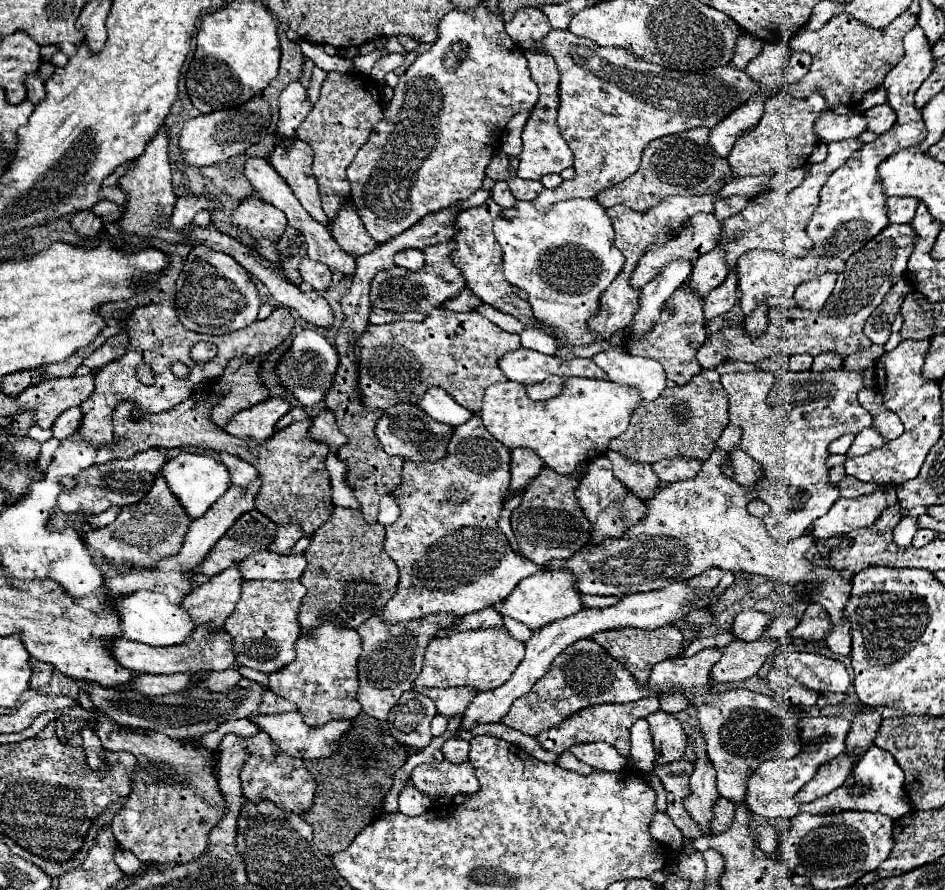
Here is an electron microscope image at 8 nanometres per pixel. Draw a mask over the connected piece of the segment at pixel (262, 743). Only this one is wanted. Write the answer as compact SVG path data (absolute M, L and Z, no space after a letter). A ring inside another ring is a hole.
M260 731L254 737L246 737L246 743L248 743L250 755L240 773L244 797L250 801L268 799L268 801L280 805L284 809L284 813L294 813L294 815L302 815L308 809L312 809L316 781L308 773L308 769L302 765L302 759L284 753L264 731Z

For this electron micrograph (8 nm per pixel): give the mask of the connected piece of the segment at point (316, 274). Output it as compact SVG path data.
M304 259L300 263L300 273L302 273L302 279L306 283L310 283L316 291L322 291L322 289L328 289L330 287L330 269L318 261L312 261L312 259Z

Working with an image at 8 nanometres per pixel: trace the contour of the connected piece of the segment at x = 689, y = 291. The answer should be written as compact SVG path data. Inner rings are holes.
M682 285L682 289L676 289L676 293L672 293L672 297L664 303L664 309L660 311L654 329L646 333L640 341L632 341L628 345L628 353L658 361L664 367L668 381L676 385L686 385L688 379L692 379L702 371L700 363L696 361L696 351L706 341L704 327L706 327L706 319L702 311L702 297L692 287Z

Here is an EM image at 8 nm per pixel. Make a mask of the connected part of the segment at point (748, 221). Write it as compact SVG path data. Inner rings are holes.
M844 139L838 143L828 143L828 157L822 163L810 165L806 171L804 181L788 193L784 207L770 207L766 203L750 203L744 211L728 217L722 221L722 239L720 243L726 247L726 263L730 269L736 267L736 261L742 253L762 247L762 249L774 249L788 257L804 257L812 249L812 239L806 235L806 225L816 211L816 205L820 203L820 189L824 187L826 179L832 175L836 167L840 167L854 151L858 151L864 143L858 139Z

